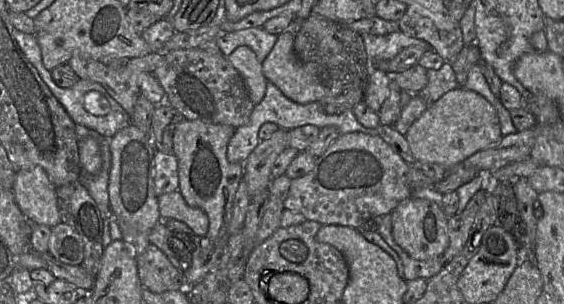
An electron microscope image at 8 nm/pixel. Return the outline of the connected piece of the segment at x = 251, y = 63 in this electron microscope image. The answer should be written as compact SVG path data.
M240 46L228 56L228 61L241 75L253 104L260 103L265 95L267 79L252 49Z

